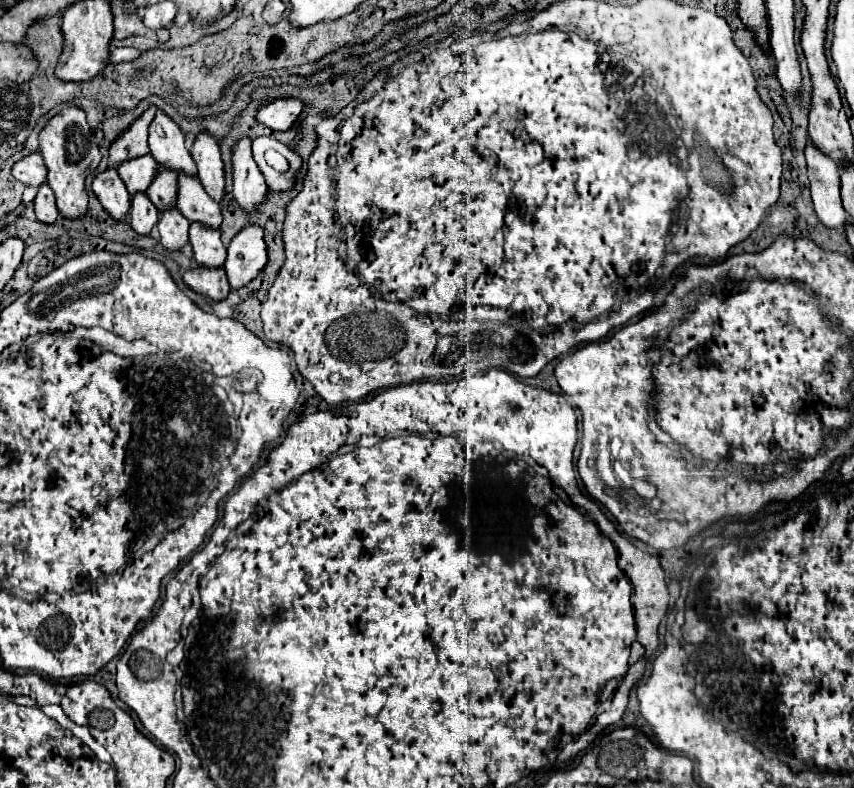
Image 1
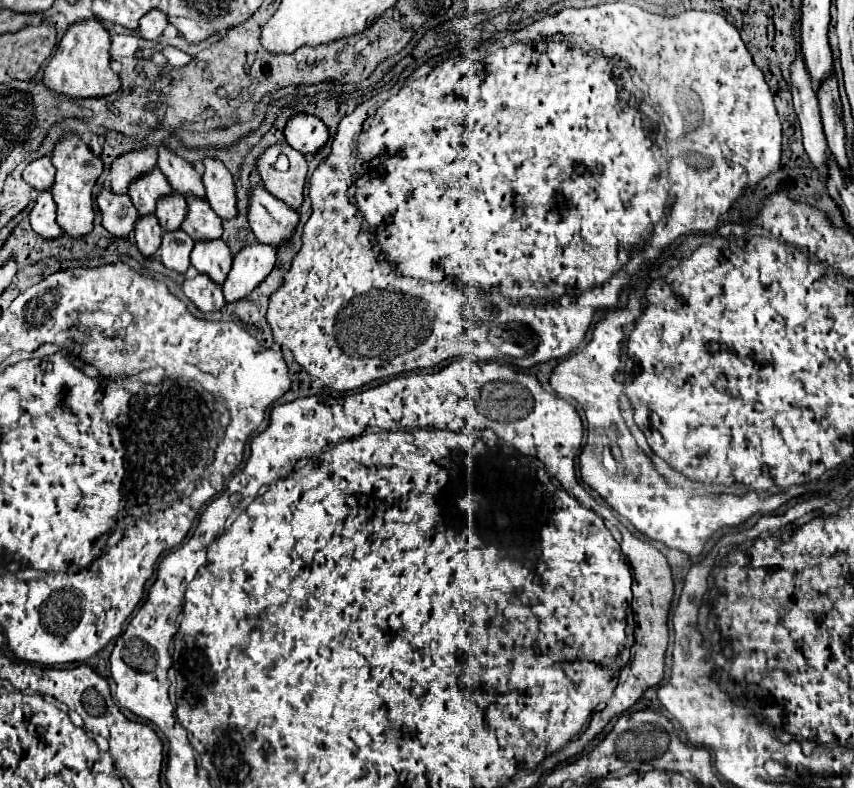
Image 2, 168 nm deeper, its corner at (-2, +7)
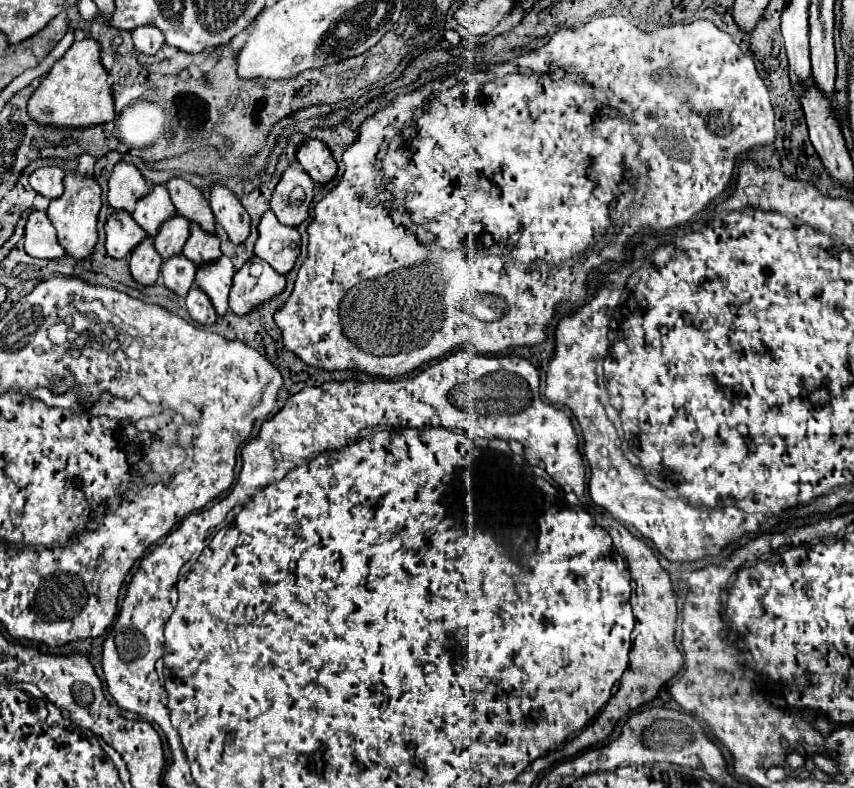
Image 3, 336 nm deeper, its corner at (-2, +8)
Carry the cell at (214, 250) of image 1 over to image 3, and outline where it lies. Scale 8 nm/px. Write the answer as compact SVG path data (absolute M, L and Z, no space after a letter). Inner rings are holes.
M221 255L219 261L215 261L215 265L203 265L203 269L197 269L195 285L211 297L211 303L215 305L219 315L225 315L229 311L227 295L231 289L233 273L233 263L225 255Z

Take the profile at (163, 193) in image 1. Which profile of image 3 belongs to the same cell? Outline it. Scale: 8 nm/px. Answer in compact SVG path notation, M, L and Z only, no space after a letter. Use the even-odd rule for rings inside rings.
M175 213L175 217L171 217L171 221L165 221L159 233L155 235L155 249L163 259L167 259L171 255L181 253L187 237L189 237L189 221L183 221L183 217Z

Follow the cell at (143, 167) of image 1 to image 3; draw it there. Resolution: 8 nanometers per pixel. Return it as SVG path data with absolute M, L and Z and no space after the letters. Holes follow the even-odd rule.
M153 185L147 197L141 197L135 207L135 221L155 237L159 227L163 225L165 219L175 215L175 207L171 205L171 197L167 193L165 185Z

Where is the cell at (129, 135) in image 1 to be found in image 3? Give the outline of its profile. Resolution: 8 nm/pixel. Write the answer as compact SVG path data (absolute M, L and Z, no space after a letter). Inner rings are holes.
M119 161L109 177L109 205L113 209L125 209L133 213L135 203L139 197L147 195L151 185L143 177L143 173L133 165Z

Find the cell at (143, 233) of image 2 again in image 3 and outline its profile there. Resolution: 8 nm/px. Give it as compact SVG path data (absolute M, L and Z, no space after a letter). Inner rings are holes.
M145 237L141 245L137 245L131 253L131 259L129 259L131 275L143 285L153 285L157 281L161 261L163 259L159 257L159 253L155 253L153 237Z

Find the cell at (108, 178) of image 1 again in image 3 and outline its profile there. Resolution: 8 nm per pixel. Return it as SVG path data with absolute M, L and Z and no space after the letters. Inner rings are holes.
M113 213L105 223L105 249L111 257L125 257L145 235L147 233L135 225L133 217L127 217L127 213Z

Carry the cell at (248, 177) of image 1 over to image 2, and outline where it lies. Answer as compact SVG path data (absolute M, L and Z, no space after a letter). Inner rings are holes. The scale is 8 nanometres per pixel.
M257 186L251 194L249 206L249 226L261 244L269 244L273 248L291 244L291 236L299 222L299 214L277 198L273 198L265 186Z

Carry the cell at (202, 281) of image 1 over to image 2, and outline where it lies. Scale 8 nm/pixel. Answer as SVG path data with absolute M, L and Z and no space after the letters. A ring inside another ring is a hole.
M197 274L191 280L185 280L183 292L201 312L219 310L225 306L225 298L223 298L221 288L215 286L215 282L211 282L209 278L203 278L201 274Z

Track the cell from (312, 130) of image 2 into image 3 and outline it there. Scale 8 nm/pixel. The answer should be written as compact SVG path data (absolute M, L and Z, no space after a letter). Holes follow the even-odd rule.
M313 137L303 141L297 147L295 157L301 163L301 167L311 175L311 179L317 183L327 183L337 173L337 163L333 161L327 143L323 143L321 139Z

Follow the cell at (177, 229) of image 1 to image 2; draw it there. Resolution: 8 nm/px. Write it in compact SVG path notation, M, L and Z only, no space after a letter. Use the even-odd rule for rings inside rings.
M177 230L175 234L163 234L163 242L159 248L159 260L167 270L175 270L179 274L185 274L191 266L189 254L193 250L195 242L183 234L183 230Z

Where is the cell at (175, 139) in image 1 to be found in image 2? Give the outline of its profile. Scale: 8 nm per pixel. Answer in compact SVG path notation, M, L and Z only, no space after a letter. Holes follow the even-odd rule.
M161 146L157 166L165 174L173 192L179 192L185 198L189 198L189 196L205 198L205 188L203 188L201 176L197 174L197 170L187 160L175 156L171 150Z

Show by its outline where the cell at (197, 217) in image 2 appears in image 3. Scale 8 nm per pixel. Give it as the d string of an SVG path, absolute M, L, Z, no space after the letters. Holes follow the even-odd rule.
M189 225L189 231L191 231L191 235L189 235L189 239L183 247L185 257L189 257L195 265L203 265L203 263L219 259L221 241L219 241L217 235L203 233L199 229L199 225Z

